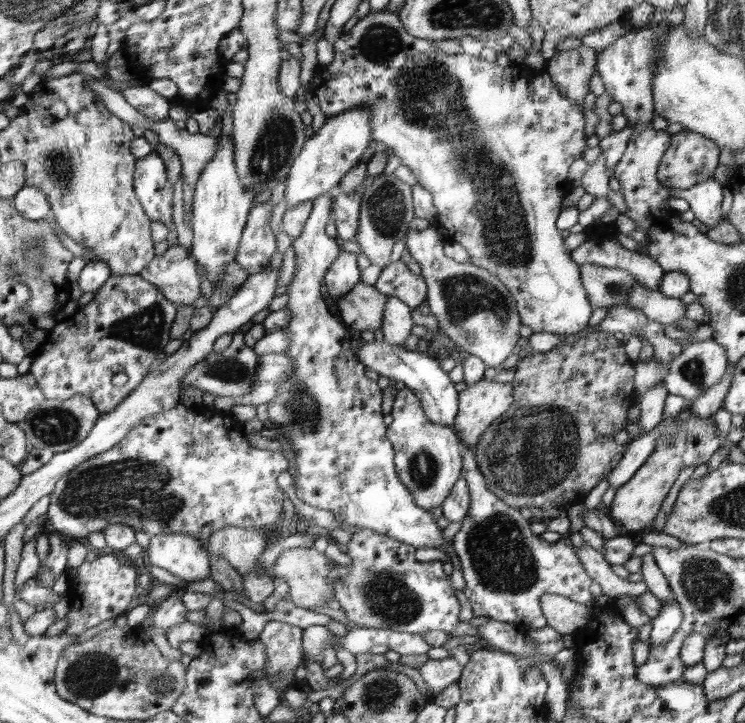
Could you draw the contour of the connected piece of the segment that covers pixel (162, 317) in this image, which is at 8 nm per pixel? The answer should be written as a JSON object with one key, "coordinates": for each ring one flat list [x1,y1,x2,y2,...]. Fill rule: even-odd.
{"coordinates":[[112,275,97,291,85,307,78,308,71,316,59,318,56,326,47,332,47,338,32,359,29,373,37,379,46,399,64,400,82,393,96,405,101,414,114,410,150,372,150,365,157,360,158,352,162,352,162,348,169,345,172,339,171,331,178,311,177,306,157,286,140,275],[116,374,126,374,128,380,123,386,112,383]]}

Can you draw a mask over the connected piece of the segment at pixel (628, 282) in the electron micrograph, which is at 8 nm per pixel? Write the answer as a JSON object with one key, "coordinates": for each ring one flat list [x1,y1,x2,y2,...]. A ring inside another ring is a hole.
{"coordinates":[[585,262,580,264,582,285,592,302,592,308,626,305,628,289,637,281,624,270]]}

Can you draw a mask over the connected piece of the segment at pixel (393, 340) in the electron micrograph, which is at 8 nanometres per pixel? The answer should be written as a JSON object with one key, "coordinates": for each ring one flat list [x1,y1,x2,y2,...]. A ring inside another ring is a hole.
{"coordinates":[[388,297,385,308,385,320,381,328,384,340,395,346,403,346,415,326,412,321,412,309,398,297]]}

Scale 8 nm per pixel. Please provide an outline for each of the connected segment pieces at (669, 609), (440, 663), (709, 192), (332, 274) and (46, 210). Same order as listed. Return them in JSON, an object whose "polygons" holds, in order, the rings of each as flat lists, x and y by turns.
{"polygons":[[[662,602,660,612,650,620,652,631,650,645,660,646,666,644,674,636,683,619,682,608,678,602]],[[448,657,441,660,428,659,419,671,432,695,436,695,451,684,458,683,462,670,463,666,454,657]],[[712,176,689,190,672,190,672,196,686,200,696,219,712,230,724,220,721,212,723,190,722,183]],[[342,250,333,261,333,265,329,267,325,285,330,293,332,304,338,302,340,297,346,295,354,285,361,281,361,270,358,267,357,258,354,252]],[[24,185,18,195,12,199,13,207,21,213,23,218,30,221,45,221,53,217,47,196,38,188]]]}

